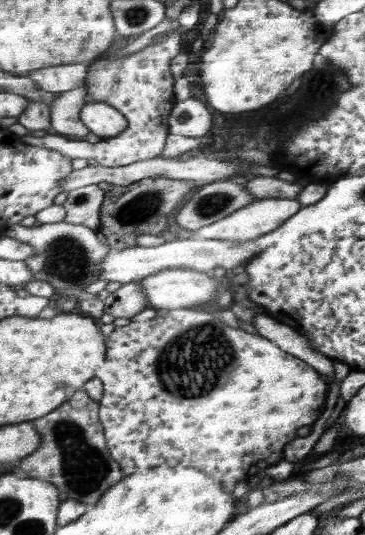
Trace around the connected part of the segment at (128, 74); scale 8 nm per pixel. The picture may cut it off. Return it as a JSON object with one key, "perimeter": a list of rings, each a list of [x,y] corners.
{"perimeter":[[[181,28],[169,30],[167,37],[159,43],[153,41],[139,52],[115,60],[97,60],[91,62],[85,80],[87,97],[97,102],[110,104],[125,115],[127,128],[116,137],[105,138],[97,143],[87,139],[77,139],[60,134],[46,134],[43,137],[24,135],[23,141],[28,145],[55,149],[63,156],[71,159],[94,159],[104,167],[120,167],[143,160],[160,157],[166,145],[169,134],[169,117],[171,109],[176,103],[173,94],[175,80],[171,75],[171,60],[181,53],[183,30]]]}

